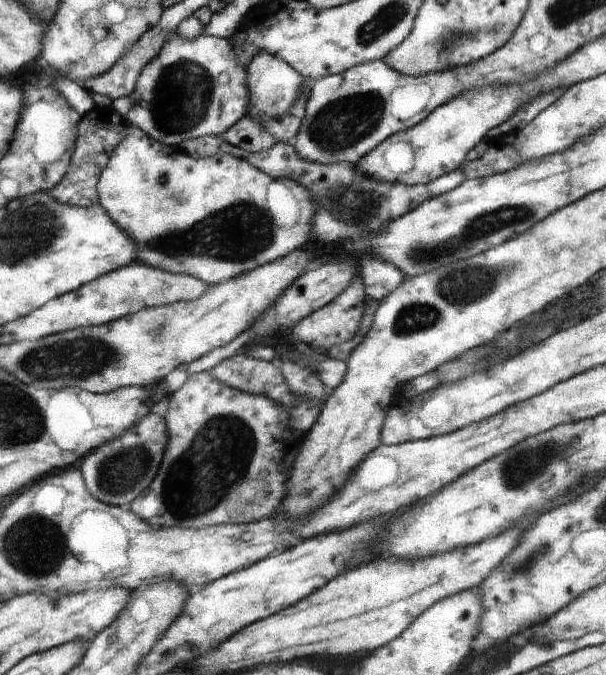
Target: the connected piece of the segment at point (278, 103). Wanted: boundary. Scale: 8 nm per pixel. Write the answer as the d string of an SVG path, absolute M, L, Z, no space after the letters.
M266 51L255 54L246 69L249 90L247 114L258 121L271 121L286 115L307 84L308 88L313 84L311 80L298 74L287 62Z

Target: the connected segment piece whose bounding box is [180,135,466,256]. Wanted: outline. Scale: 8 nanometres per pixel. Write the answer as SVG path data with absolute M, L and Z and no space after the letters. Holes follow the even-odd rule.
M208 135L182 141L180 148L196 158L208 158L212 154L232 155L247 160L252 166L269 174L272 178L288 177L301 184L311 192L317 204L317 211L311 222L311 232L319 238L319 256L329 247L346 248L354 240L372 240L374 233L383 231L395 218L414 210L429 198L436 198L456 188L465 181L460 168L438 177L436 180L421 185L389 183L373 179L365 173L358 172L355 166L346 163L321 165L300 158L294 146L288 143L276 143L272 148L259 153L251 153L240 147L232 146L220 137ZM321 249L324 251L321 252Z

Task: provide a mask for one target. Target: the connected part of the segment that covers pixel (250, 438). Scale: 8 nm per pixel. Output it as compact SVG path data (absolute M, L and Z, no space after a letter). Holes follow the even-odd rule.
M202 371L201 373L189 374L188 379L184 385L178 390L168 396L168 412L164 420L167 422L167 429L169 430L169 441L166 445L166 450L163 456L163 462L159 466L158 472L150 484L148 491L142 493L136 500L131 502L131 510L136 513L138 517L144 518L155 527L192 527L201 529L204 527L225 524L238 524L238 523L251 523L263 518L272 517L274 512L280 507L285 494L287 493L287 480L290 478L294 460L301 449L302 442L306 440L305 436L300 435L291 430L290 416L284 406L276 404L272 399L265 396L253 395L252 393L245 393L244 391L233 389L232 387L225 386L222 381L214 378L210 371ZM252 480L252 488L256 488L258 492L266 492L264 498L254 498L248 508L232 508L232 506L240 506L236 492L244 482Z

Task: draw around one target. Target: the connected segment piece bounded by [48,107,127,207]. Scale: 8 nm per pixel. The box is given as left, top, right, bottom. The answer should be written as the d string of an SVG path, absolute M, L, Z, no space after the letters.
M94 108L88 114L81 115L80 122L78 123L79 135L74 147L74 152L69 162L64 178L56 184L56 186L49 190L49 194L54 198L59 199L61 203L69 204L75 207L91 207L99 204L99 194L97 191L97 184L104 170L104 167L109 163L113 150L118 146L118 143L125 138L125 126L127 120L120 116L114 108Z

